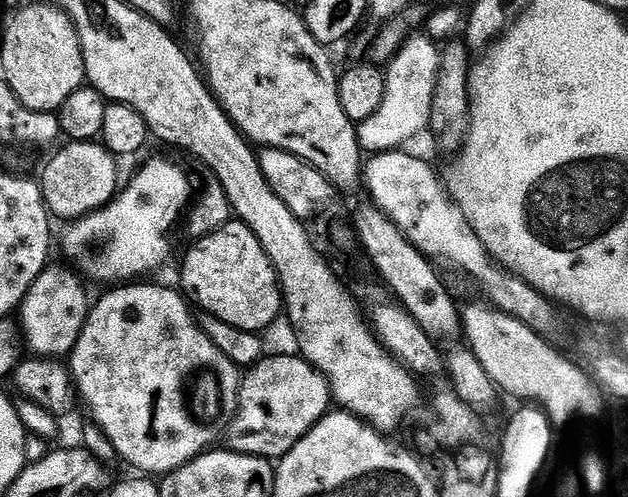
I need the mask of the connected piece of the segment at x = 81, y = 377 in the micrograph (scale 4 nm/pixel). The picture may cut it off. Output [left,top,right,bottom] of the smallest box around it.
[68,284,243,476]

